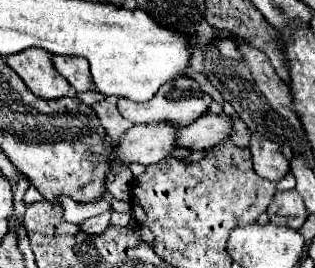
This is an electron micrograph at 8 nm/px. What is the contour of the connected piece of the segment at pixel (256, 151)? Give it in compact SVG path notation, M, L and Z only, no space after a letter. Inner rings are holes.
M251 134L251 154L253 154L253 168L257 176L279 182L289 174L289 160L281 154L279 144L267 140L261 134Z

